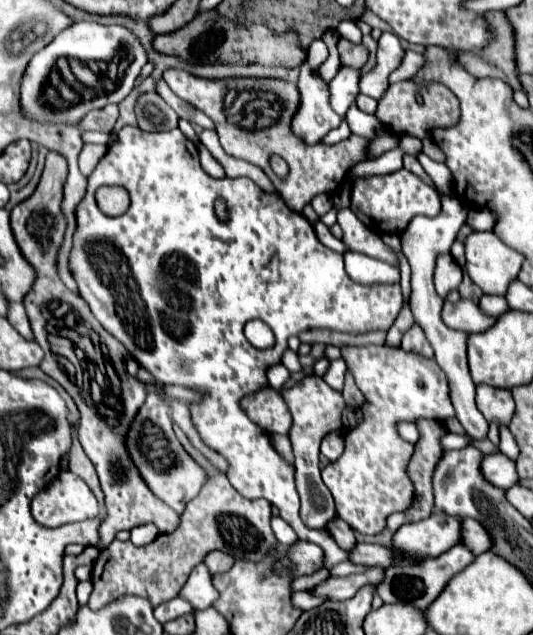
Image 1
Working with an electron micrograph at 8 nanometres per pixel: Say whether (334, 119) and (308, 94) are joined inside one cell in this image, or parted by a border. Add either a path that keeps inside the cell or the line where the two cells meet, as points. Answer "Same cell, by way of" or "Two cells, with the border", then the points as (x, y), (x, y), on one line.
Same cell, by way of (320, 103)

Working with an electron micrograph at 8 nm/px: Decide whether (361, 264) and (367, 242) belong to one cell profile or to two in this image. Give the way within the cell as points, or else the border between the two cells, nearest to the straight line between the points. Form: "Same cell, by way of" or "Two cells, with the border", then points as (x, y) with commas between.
Two cells, with the border (348, 250), (352, 252), (364, 253), (365, 255), (370, 255), (375, 259), (380, 259), (381, 261), (389, 262), (391, 265), (394, 265), (398, 268)

